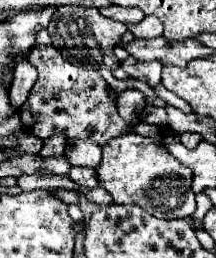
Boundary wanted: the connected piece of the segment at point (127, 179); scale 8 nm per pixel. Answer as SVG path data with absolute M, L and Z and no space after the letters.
M127 89L117 97L117 111L127 123L123 135L107 141L103 145L103 159L97 167L99 183L113 195L115 203L131 203L143 207L149 215L159 219L185 219L195 211L195 193L191 191L193 171L187 165L181 165L165 147L153 143L153 137L143 137L135 129L139 123L141 111L145 107L143 93L137 89Z

